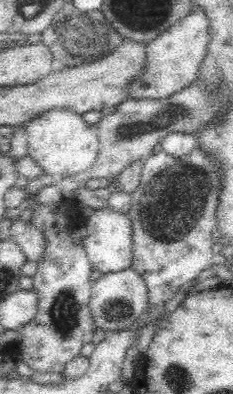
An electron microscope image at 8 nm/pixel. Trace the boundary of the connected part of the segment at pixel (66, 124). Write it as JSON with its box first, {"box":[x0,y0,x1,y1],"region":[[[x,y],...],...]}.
{"box":[22,108,98,179],"region":[[[53,108],[42,111],[34,118],[22,122],[28,141],[28,153],[45,174],[62,179],[79,173],[94,164],[98,152],[98,124],[89,124],[84,114],[73,108]]]}

